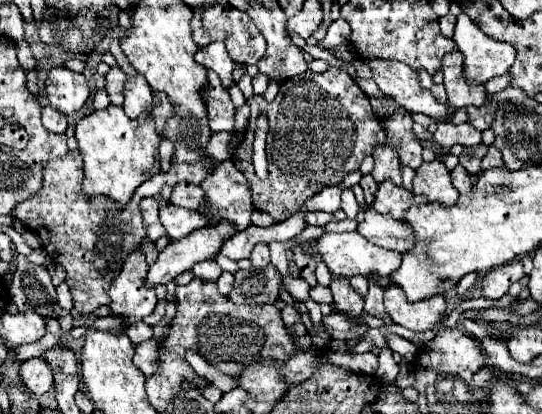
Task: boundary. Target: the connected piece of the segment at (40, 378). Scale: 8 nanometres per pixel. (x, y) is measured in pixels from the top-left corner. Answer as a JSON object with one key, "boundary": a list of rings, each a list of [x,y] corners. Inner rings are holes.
{"boundary":[[[42,359],[24,361],[20,365],[20,377],[22,377],[22,383],[26,385],[26,389],[38,397],[48,393],[54,383],[52,369],[48,369],[46,361],[42,361]]]}

